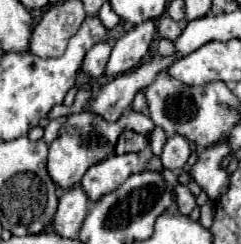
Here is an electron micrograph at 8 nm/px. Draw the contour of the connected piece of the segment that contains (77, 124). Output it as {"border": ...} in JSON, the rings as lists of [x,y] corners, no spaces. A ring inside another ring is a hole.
{"border":[[[83,111],[83,113],[69,113],[65,123],[59,129],[59,137],[49,145],[49,175],[53,179],[55,185],[63,187],[63,189],[71,189],[79,183],[79,179],[83,177],[83,173],[101,163],[103,159],[107,159],[109,155],[115,153],[115,145],[117,145],[117,137],[125,131],[137,131],[143,135],[149,135],[149,131],[153,129],[153,121],[137,111],[129,111],[125,115],[121,115],[115,123],[109,123],[107,119],[103,119],[97,113],[91,111]]]}

